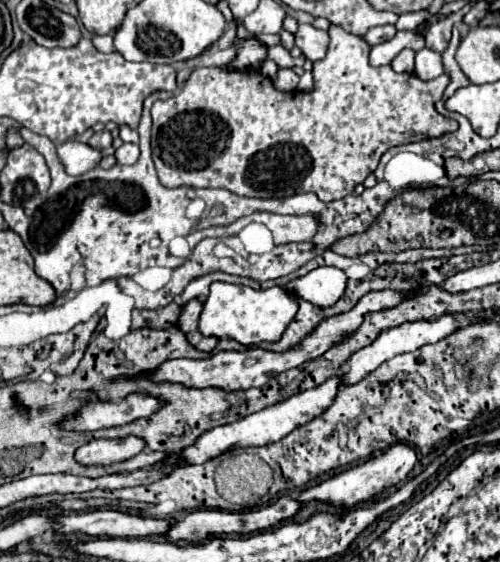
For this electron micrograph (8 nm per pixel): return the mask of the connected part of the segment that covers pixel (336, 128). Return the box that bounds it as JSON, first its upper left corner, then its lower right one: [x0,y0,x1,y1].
[152,25,458,201]

